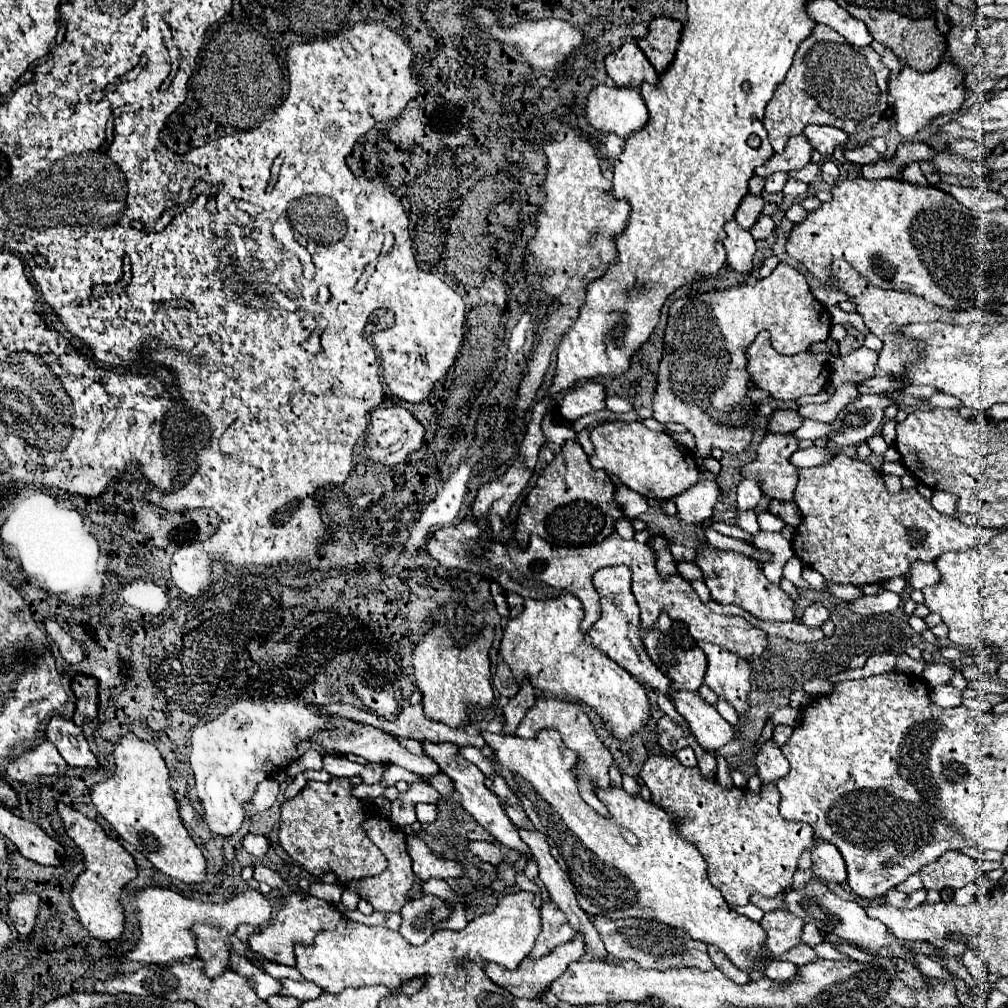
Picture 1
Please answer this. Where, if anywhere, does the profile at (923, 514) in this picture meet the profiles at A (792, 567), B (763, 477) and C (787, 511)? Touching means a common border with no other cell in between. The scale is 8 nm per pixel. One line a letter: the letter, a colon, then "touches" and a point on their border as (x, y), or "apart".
A: touches (799, 560)
B: touches (795, 485)
C: touches (800, 513)

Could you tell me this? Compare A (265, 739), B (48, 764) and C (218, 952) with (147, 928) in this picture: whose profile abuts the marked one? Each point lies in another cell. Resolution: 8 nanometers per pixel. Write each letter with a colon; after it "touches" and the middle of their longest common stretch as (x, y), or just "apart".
A: apart
B: apart
C: touches (196, 936)

